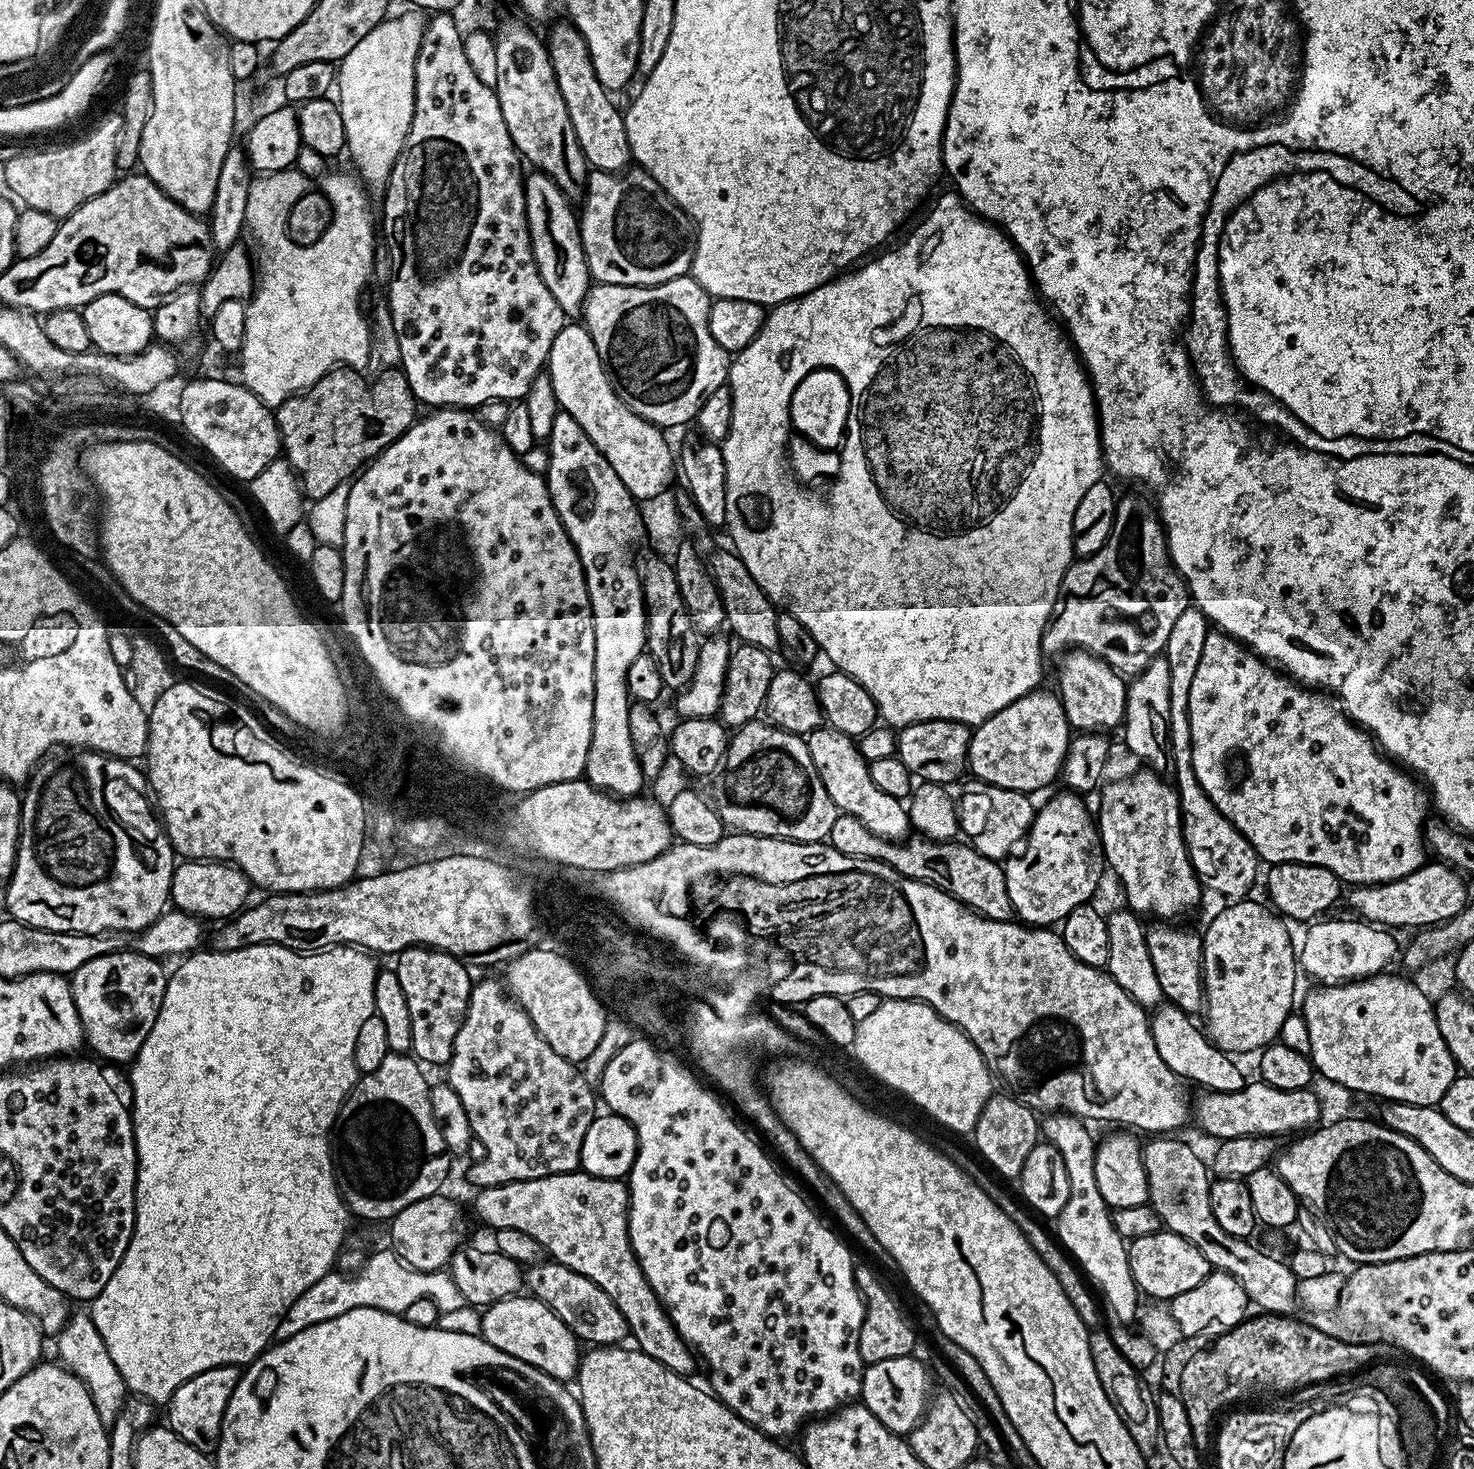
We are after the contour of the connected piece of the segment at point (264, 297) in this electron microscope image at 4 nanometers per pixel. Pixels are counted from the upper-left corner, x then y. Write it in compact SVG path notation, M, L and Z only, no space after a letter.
M290 167L281 172L265 172L257 175L250 186L250 195L248 195L246 201L246 232L249 237L252 235L252 240L256 243L254 260L258 265L258 279L255 281L254 291L246 304L245 340L242 342L238 359L240 359L240 372L244 375L244 377L242 377L244 387L249 388L266 407L273 410L282 402L286 402L289 398L296 395L296 393L304 392L310 386L314 386L314 382L321 380L327 372L331 372L334 368L343 366L345 368L364 370L364 368L367 369L369 367L368 355L370 354L372 334L370 331L370 320L366 315L366 308L364 312L363 306L360 305L360 295L363 294L364 287L367 286L368 279L372 276L372 263L376 260L376 236L378 240L378 228L377 225L376 228L372 225L372 208L368 205L369 193L366 191L365 185L361 183L359 179L357 180L358 181L352 176L336 176L333 178L332 184L323 185L323 194L326 199L332 203L332 221L328 228L323 229L323 231L317 235L320 237L318 237L313 244L297 242L288 236L288 215L294 206L294 202L298 202L298 198L302 198L302 194L309 191L309 177L297 172L295 167Z

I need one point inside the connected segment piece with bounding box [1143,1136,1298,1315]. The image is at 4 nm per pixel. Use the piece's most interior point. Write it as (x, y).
(1178, 1180)

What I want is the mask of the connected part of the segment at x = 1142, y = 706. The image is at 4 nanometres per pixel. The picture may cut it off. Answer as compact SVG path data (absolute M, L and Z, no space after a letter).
M1164 658L1149 662L1138 675L1131 677L1124 711L1124 744L1141 760L1141 765L1161 774L1170 768L1168 719L1170 718L1170 668Z

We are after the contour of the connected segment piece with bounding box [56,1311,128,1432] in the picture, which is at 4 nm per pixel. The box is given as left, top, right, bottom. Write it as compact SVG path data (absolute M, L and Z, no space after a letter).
M87 1311L71 1313L63 1330L57 1333L56 1340L58 1340L59 1361L87 1386L98 1412L99 1421L110 1432L118 1414L127 1404L128 1391L121 1374L118 1373L118 1368L111 1361L110 1352L97 1327L94 1326L91 1315Z

